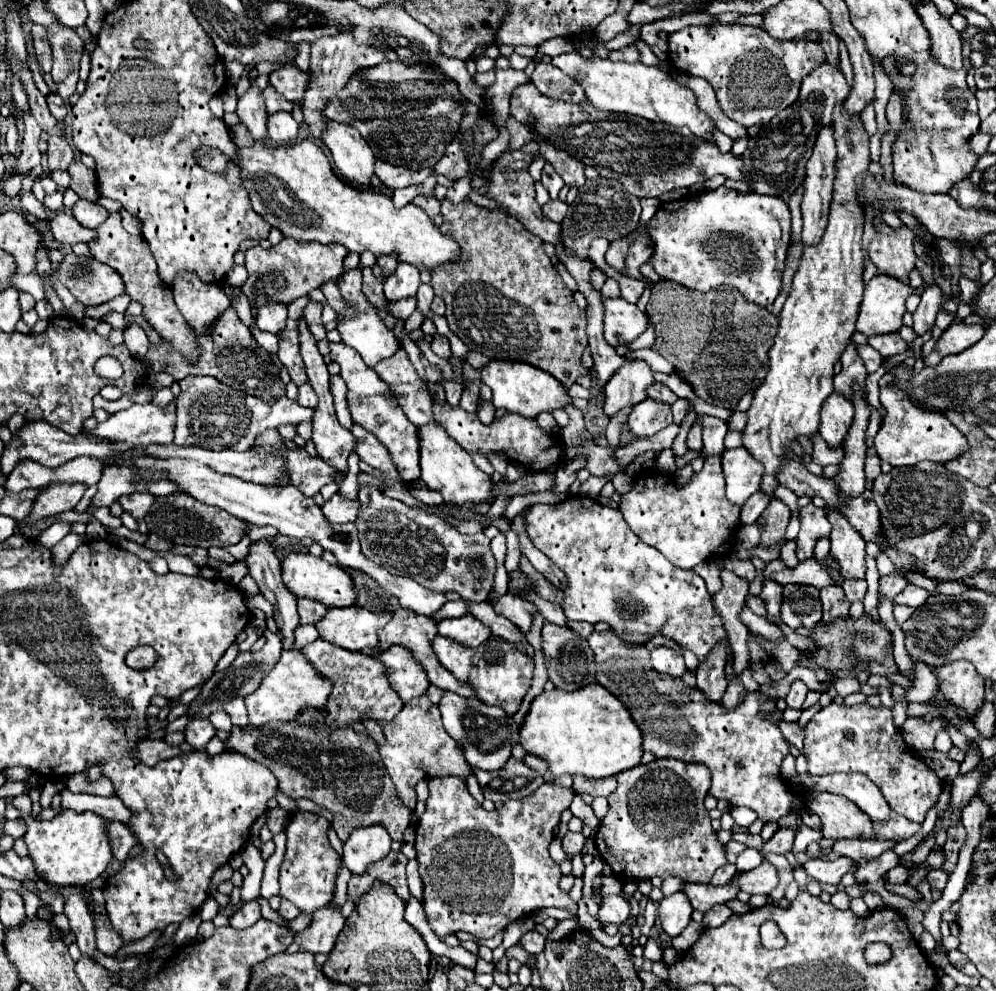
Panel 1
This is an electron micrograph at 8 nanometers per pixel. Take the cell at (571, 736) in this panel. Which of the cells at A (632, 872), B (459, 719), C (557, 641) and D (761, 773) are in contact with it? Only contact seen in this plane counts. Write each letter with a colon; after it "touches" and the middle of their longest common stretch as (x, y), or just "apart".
A: touches (627, 768)
B: touches (518, 733)
C: touches (575, 690)
D: touches (627, 712)

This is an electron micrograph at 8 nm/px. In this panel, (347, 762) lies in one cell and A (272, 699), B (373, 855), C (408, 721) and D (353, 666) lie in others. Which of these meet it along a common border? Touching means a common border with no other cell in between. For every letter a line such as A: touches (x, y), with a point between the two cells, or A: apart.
A: touches (271, 721)
B: touches (371, 825)
C: touches (392, 781)
D: touches (320, 730)

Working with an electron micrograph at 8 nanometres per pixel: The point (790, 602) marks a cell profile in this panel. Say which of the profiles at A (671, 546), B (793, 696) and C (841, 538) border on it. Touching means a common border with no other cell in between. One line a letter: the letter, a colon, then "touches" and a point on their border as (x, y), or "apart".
A: apart
B: apart
C: apart

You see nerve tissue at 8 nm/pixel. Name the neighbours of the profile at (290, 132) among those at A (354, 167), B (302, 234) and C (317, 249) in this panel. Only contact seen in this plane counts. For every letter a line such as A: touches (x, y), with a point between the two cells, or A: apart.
A: apart
B: touches (282, 145)
C: apart

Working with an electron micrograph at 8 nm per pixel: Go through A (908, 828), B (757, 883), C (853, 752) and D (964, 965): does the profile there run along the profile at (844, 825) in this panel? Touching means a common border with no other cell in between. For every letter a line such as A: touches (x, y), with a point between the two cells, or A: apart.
A: touches (877, 830)
B: apart
C: apart
D: apart

